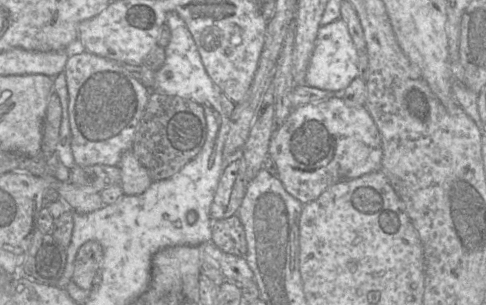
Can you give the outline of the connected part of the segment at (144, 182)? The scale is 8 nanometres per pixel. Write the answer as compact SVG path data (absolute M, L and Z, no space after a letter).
M131 149L122 154L119 168L121 170L119 184L125 195L142 194L153 182Z

